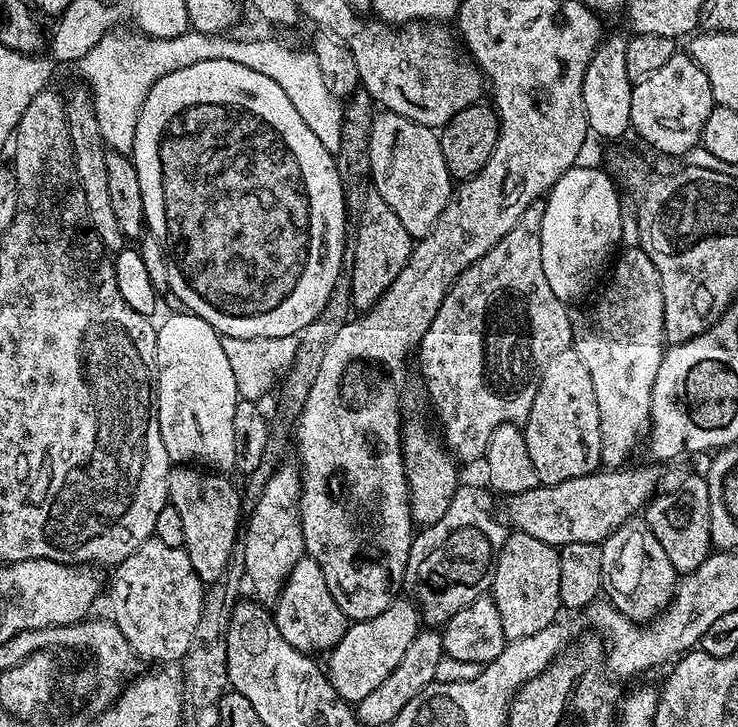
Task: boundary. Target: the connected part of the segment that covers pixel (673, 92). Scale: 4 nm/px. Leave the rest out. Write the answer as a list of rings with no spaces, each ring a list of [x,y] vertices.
[[[678,50],[661,69],[654,70],[654,74],[645,80],[633,83],[630,128],[650,147],[668,156],[680,156],[683,152],[691,153],[701,143],[706,118],[710,118],[713,107],[710,78],[706,78],[706,70],[702,70],[702,66],[698,66],[687,51]]]

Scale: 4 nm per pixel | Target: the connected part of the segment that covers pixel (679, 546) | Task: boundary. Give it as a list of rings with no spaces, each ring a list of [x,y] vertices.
[[[703,475],[686,477],[677,488],[672,488],[669,492],[661,491],[646,505],[646,519],[650,530],[654,530],[654,538],[658,538],[662,550],[666,550],[666,558],[670,558],[678,574],[695,571],[713,551],[709,506],[708,482]]]

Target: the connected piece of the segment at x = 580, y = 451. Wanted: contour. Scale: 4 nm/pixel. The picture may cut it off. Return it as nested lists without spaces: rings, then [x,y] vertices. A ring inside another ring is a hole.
[[[575,350],[557,352],[551,359],[543,365],[534,406],[530,406],[530,414],[522,424],[526,450],[530,450],[530,462],[538,470],[541,485],[589,476],[602,464],[598,398],[594,398],[590,370],[586,370],[586,362],[578,358]]]

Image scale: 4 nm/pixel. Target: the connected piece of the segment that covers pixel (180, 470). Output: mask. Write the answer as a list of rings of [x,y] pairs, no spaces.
[[[172,466],[168,470],[168,498],[182,517],[183,549],[194,570],[205,582],[216,582],[228,568],[232,551],[237,551],[242,536],[240,492],[227,480],[227,475],[200,466]]]

